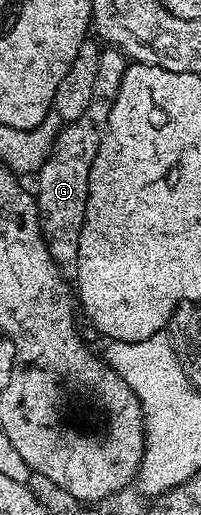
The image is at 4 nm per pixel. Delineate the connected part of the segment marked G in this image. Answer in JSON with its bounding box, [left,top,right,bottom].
[35,48,127,272]

